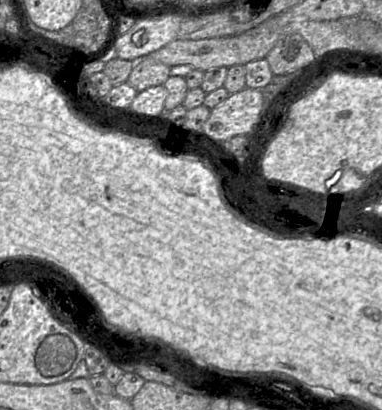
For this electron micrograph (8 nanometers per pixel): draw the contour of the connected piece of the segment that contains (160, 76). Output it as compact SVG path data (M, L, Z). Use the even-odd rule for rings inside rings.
M146 56L133 62L133 68L127 82L137 92L141 92L149 87L163 85L170 77L170 68Z

